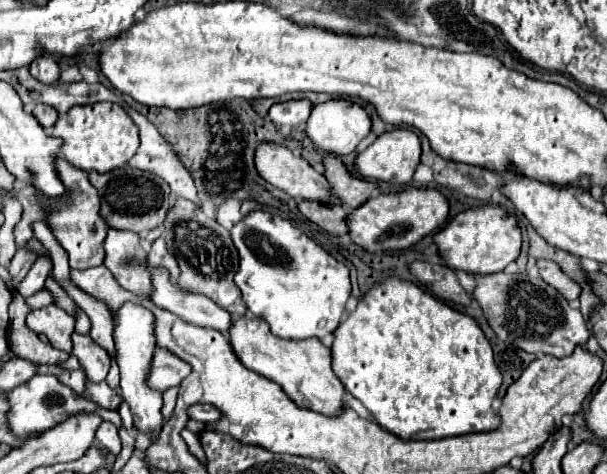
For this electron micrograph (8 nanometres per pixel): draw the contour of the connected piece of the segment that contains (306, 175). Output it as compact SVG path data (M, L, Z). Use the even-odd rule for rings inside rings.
M261 144L255 152L255 166L259 170L259 174L273 186L285 190L287 194L291 194L295 200L317 200L317 202L327 202L333 192L329 190L329 184L325 182L325 176L315 172L307 160L303 160L301 156L293 154L289 148L285 146L277 146L277 144Z

